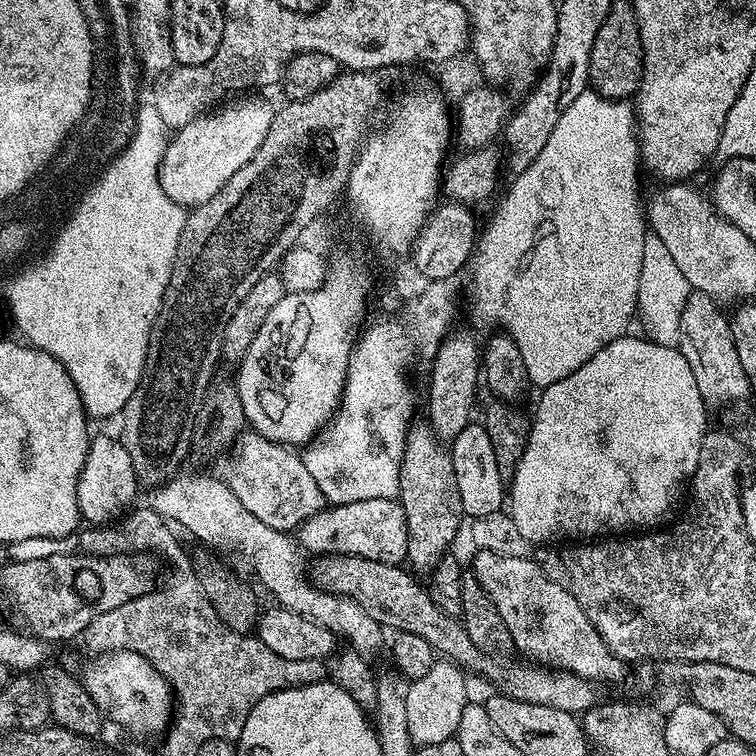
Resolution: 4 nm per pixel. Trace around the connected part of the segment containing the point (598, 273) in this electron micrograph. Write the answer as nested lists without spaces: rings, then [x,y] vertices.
[[[586,90],[586,91],[585,91],[585,92],[583,92],[583,93],[582,93],[582,94],[578,94],[578,98],[574,98],[574,102],[570,102],[570,106],[566,106],[566,110],[565,110],[565,111],[564,111],[564,113],[563,113],[563,114],[562,114],[562,118],[558,118],[558,122],[557,122],[557,123],[556,123],[556,125],[555,125],[555,126],[554,126],[554,134],[550,134],[550,138],[546,138],[546,146],[542,146],[542,154],[538,154],[538,158],[534,158],[534,162],[533,162],[533,163],[532,163],[532,165],[530,165],[530,167],[529,167],[529,168],[527,168],[527,169],[526,169],[526,170],[525,170],[525,171],[524,171],[524,173],[522,173],[522,174],[521,174],[521,176],[517,176],[517,177],[515,177],[515,179],[513,179],[513,180],[512,180],[512,181],[511,181],[511,182],[512,182],[512,183],[513,183],[513,184],[512,184],[512,185],[510,185],[510,186],[509,186],[509,188],[508,188],[508,193],[506,193],[506,194],[505,194],[505,196],[504,196],[504,201],[502,201],[502,202],[501,202],[501,204],[500,204],[500,205],[498,205],[498,206],[497,206],[497,208],[496,208],[496,213],[494,213],[494,214],[493,214],[493,216],[492,216],[492,221],[490,221],[490,222],[489,222],[489,224],[488,224],[488,229],[486,229],[486,230],[485,230],[485,232],[484,232],[484,229],[483,229],[483,231],[481,231],[481,232],[480,232],[480,233],[479,233],[479,236],[478,236],[478,241],[477,241],[477,243],[476,243],[476,245],[475,245],[475,247],[474,247],[474,251],[473,251],[473,253],[472,253],[472,256],[471,256],[471,259],[470,259],[470,269],[471,269],[471,268],[472,268],[472,308],[473,308],[473,310],[474,310],[474,311],[476,311],[476,316],[477,316],[477,318],[478,318],[478,319],[480,319],[480,320],[485,320],[485,322],[486,322],[486,323],[488,323],[488,324],[501,324],[501,326],[502,326],[502,327],[504,327],[504,328],[501,328],[501,329],[503,329],[503,331],[504,331],[504,332],[505,332],[505,333],[507,333],[507,335],[510,335],[510,336],[512,336],[512,337],[513,337],[513,339],[515,339],[515,340],[516,340],[516,345],[517,345],[517,346],[518,346],[518,351],[520,351],[520,352],[521,352],[521,353],[522,353],[522,362],[526,362],[526,374],[527,374],[527,375],[528,375],[528,378],[529,378],[529,381],[531,381],[531,383],[532,383],[532,384],[533,384],[533,385],[535,385],[535,387],[536,387],[536,384],[537,384],[537,386],[538,386],[538,387],[537,387],[537,389],[540,389],[540,390],[543,390],[543,389],[545,389],[545,388],[548,388],[548,387],[550,387],[550,385],[552,385],[552,384],[553,384],[553,383],[554,383],[554,382],[562,382],[562,378],[566,378],[566,377],[567,377],[567,376],[569,376],[569,375],[570,375],[570,374],[574,374],[574,370],[578,370],[578,366],[582,366],[582,365],[583,365],[583,364],[584,364],[584,363],[585,363],[585,362],[587,362],[587,360],[589,360],[589,359],[590,359],[590,358],[591,358],[591,356],[593,356],[593,355],[594,355],[594,354],[598,354],[598,350],[602,350],[602,346],[606,346],[606,345],[607,345],[607,344],[609,344],[609,343],[610,343],[610,342],[614,342],[614,341],[615,341],[615,340],[616,340],[616,339],[617,339],[617,338],[618,338],[618,337],[619,337],[619,336],[627,336],[627,335],[629,335],[629,332],[630,332],[630,329],[631,329],[631,328],[628,328],[628,327],[630,327],[630,326],[631,326],[631,324],[632,324],[632,316],[633,316],[633,320],[634,320],[634,317],[635,317],[635,316],[636,316],[636,315],[637,315],[637,312],[638,312],[638,311],[637,311],[637,300],[638,300],[638,298],[639,298],[639,296],[638,296],[638,278],[639,278],[639,275],[640,275],[640,273],[641,273],[641,261],[642,261],[642,246],[643,246],[643,240],[644,240],[644,235],[645,235],[645,233],[646,233],[646,212],[645,212],[645,209],[644,209],[644,208],[643,208],[643,207],[642,207],[642,196],[641,196],[641,200],[640,200],[640,188],[639,188],[639,186],[638,186],[638,185],[636,185],[636,164],[637,164],[637,168],[638,168],[638,163],[639,163],[639,160],[640,160],[640,145],[639,145],[639,143],[638,143],[638,137],[637,137],[637,135],[636,135],[636,118],[635,118],[635,115],[634,115],[634,108],[633,108],[633,105],[632,105],[632,104],[631,104],[631,103],[629,103],[629,101],[628,101],[628,100],[627,100],[627,99],[625,99],[625,100],[609,100],[609,99],[608,99],[608,97],[606,97],[606,96],[601,96],[601,95],[600,95],[600,93],[599,93],[599,92],[597,92],[597,91],[595,91],[595,90]]]

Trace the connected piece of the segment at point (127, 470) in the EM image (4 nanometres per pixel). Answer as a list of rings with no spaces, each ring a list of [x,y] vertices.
[[[93,435],[89,439],[86,462],[79,476],[78,502],[81,517],[94,526],[104,526],[120,515],[136,496],[138,481],[129,451],[115,435]]]

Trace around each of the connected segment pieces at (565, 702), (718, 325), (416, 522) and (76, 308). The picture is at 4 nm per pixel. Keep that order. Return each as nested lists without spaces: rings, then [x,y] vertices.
[[[341,555],[322,556],[315,563],[313,568],[311,565],[310,576],[319,587],[358,602],[358,606],[362,606],[362,610],[366,610],[366,614],[370,614],[370,618],[374,618],[385,629],[419,634],[421,638],[426,638],[426,642],[430,642],[433,650],[443,659],[459,664],[469,673],[477,672],[480,676],[489,676],[500,687],[497,689],[503,695],[527,704],[550,706],[554,710],[566,710],[573,714],[587,712],[588,709],[596,707],[601,699],[600,692],[596,689],[599,687],[578,674],[561,672],[539,662],[491,656],[480,650],[470,640],[470,634],[466,634],[463,623],[457,617],[434,606],[427,587],[421,581],[419,584],[415,580],[417,577],[407,567],[374,562],[361,556]]]
[[[692,290],[682,311],[678,347],[686,362],[690,362],[690,370],[694,370],[694,378],[698,381],[698,390],[705,405],[717,404],[724,408],[727,404],[736,404],[739,400],[746,399],[753,389],[746,378],[746,370],[742,370],[738,350],[734,350],[734,338],[728,325],[729,317],[726,312],[724,316],[720,308],[723,307],[714,298]]]
[[[416,422],[409,427],[400,467],[398,499],[408,527],[407,563],[417,573],[431,573],[437,562],[449,555],[451,548],[448,547],[455,542],[460,523],[465,523],[466,517],[462,494],[458,494],[458,478],[454,474],[452,453],[427,422]]]
[[[141,103],[136,110],[136,131],[132,133],[131,140],[128,141],[124,151],[107,165],[99,173],[96,185],[85,194],[80,200],[80,205],[72,212],[72,217],[60,228],[60,233],[56,236],[56,241],[52,244],[52,249],[48,252],[45,260],[37,262],[33,268],[28,268],[25,272],[20,272],[8,284],[8,304],[12,307],[12,316],[16,319],[16,324],[24,334],[23,339],[34,348],[40,348],[43,352],[58,358],[65,369],[70,374],[76,389],[80,392],[80,397],[84,399],[85,413],[93,421],[104,420],[107,416],[123,413],[126,402],[134,394],[134,390],[140,384],[140,379],[144,373],[144,359],[148,357],[148,343],[154,322],[158,318],[158,310],[162,306],[162,298],[168,289],[170,274],[174,266],[174,258],[178,250],[178,242],[182,234],[182,226],[186,222],[188,212],[181,204],[172,201],[163,190],[159,182],[160,160],[169,144],[168,127],[162,122],[162,114],[158,114],[155,103]]]

